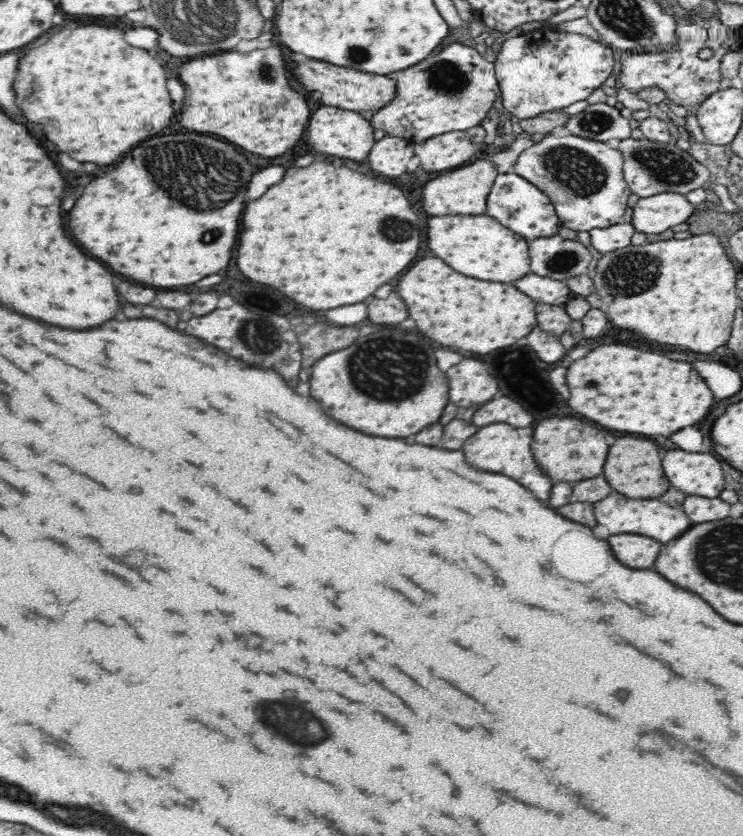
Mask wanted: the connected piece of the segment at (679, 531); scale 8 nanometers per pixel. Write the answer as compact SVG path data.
M612 494L612 496L596 502L594 512L596 512L598 524L606 526L606 530L610 534L642 534L642 536L650 536L664 544L682 536L690 528L690 520L684 514L684 510L666 506L658 500L632 500L622 494Z

